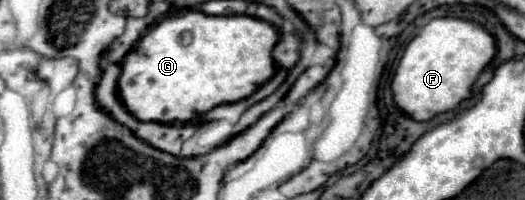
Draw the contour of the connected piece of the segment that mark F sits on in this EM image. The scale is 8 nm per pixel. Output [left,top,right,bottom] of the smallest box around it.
[391,17,495,121]

